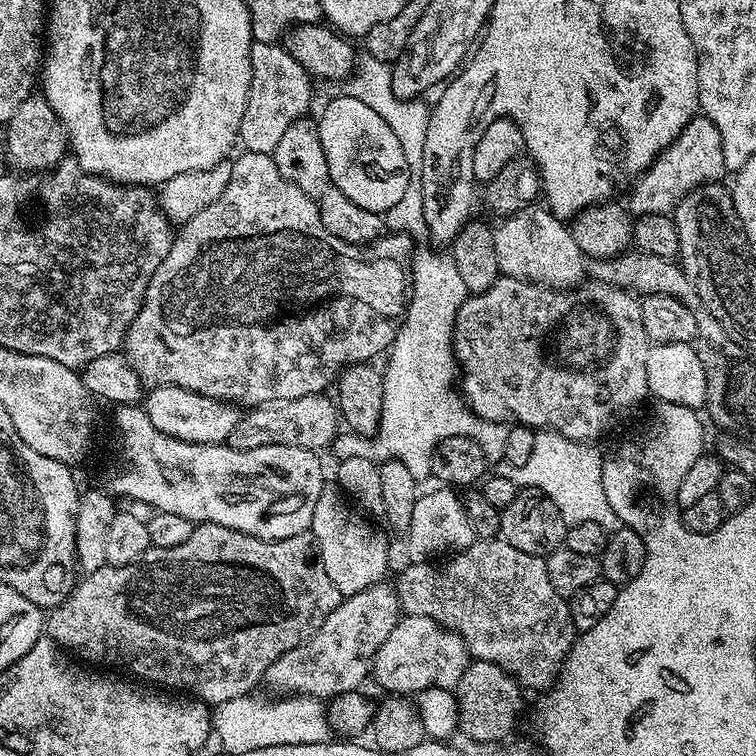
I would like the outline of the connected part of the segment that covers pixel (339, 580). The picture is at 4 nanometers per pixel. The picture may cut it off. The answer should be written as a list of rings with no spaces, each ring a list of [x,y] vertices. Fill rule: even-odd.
[[[332,486],[325,487],[316,502],[311,520],[310,534],[316,547],[318,562],[324,573],[343,597],[353,596],[366,588],[379,583],[386,572],[388,560],[385,554],[378,550],[376,540],[364,519],[354,510],[349,514],[342,512],[346,505]]]

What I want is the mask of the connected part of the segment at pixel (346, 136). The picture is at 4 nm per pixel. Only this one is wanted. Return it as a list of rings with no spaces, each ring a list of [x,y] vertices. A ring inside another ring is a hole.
[[[338,94],[320,112],[320,121],[315,121],[316,137],[320,139],[324,167],[331,187],[337,188],[362,210],[385,214],[406,193],[409,171],[406,156],[394,130],[374,113],[365,103],[345,94]]]

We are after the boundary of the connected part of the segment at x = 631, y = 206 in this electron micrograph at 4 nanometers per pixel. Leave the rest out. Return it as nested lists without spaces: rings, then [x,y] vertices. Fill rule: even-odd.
[[[703,114],[693,116],[690,123],[680,131],[678,138],[666,146],[653,160],[649,168],[645,168],[643,174],[634,181],[630,191],[627,193],[628,202],[626,208],[633,217],[645,216],[646,214],[668,214],[671,213],[696,188],[703,184],[710,184],[721,179],[720,175],[725,175],[724,155],[722,154],[722,134],[718,134],[718,126],[710,122],[710,118]]]

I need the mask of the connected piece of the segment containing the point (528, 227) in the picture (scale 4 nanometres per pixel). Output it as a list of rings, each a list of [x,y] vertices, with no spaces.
[[[525,206],[518,212],[513,212],[511,216],[501,219],[500,225],[495,225],[494,228],[494,251],[498,253],[498,266],[501,273],[505,276],[513,276],[515,280],[528,280],[532,284],[543,284],[545,288],[555,288],[557,290],[567,290],[575,288],[585,279],[586,276],[586,257],[582,249],[578,246],[578,242],[574,242],[572,237],[571,227],[561,217],[553,215],[549,212],[547,207],[539,206],[540,208],[531,208],[531,206]]]

